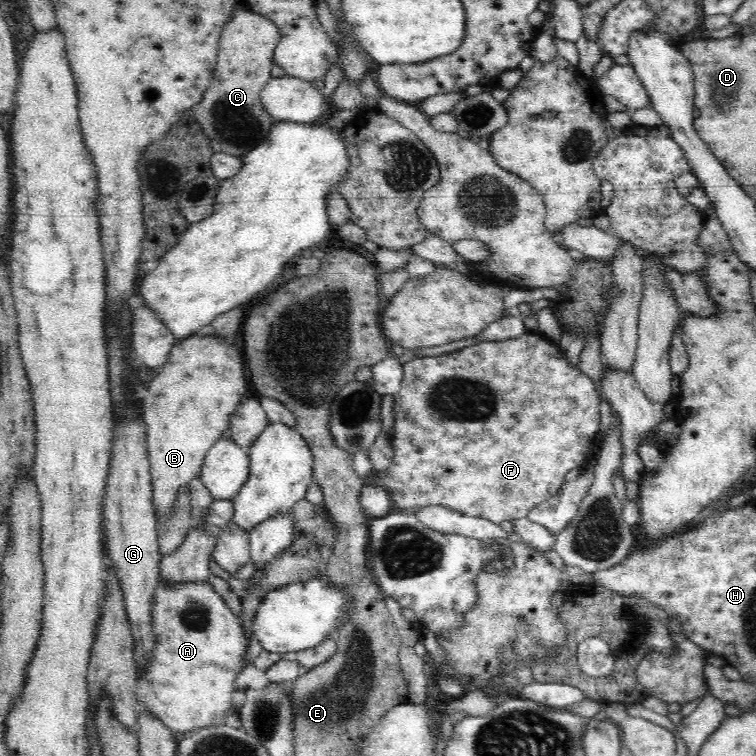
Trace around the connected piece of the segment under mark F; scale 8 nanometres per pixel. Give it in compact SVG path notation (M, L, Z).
M527 332L526 334L522 334L520 338L509 338L502 341L494 341L490 342L488 340L484 340L484 342L476 342L474 346L466 346L466 348L462 348L462 350L453 351L450 353L445 353L440 356L432 356L431 354L426 354L423 358L414 358L414 360L410 360L410 362L404 363L404 378L402 378L402 382L400 384L400 390L393 395L393 417L395 421L393 422L393 427L390 432L385 432L386 436L388 436L388 441L390 441L390 448L394 451L394 458L392 458L392 462L390 462L391 466L382 473L374 473L372 472L372 482L373 484L378 484L390 493L392 497L392 502L394 502L394 506L396 506L398 511L406 512L408 514L416 514L420 508L424 508L426 506L447 506L456 512L467 514L472 517L484 518L486 520L495 522L496 524L500 524L500 522L504 522L504 520L514 520L514 518L524 518L527 516L530 509L533 509L534 506L552 498L554 494L558 494L558 491L562 488L564 482L564 476L566 476L567 472L570 470L574 470L578 466L585 466L587 462L594 456L597 451L596 435L598 434L598 430L600 428L600 413L599 406L602 404L602 397L600 397L600 393L598 393L598 389L596 389L596 383L590 379L590 377L586 376L580 369L574 367L566 357L561 349L556 347L556 345L550 341L550 339L545 338L540 333L536 332Z

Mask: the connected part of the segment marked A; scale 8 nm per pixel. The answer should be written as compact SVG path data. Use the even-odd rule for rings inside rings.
M158 578L158 586L154 590L154 606L152 606L152 627L154 627L154 637L156 637L156 646L152 652L151 662L146 669L138 672L137 680L137 701L146 706L147 710L162 721L162 723L170 730L182 735L190 735L196 733L199 729L208 727L218 718L218 716L228 716L237 712L240 703L240 694L237 692L235 680L239 674L247 666L247 640L246 633L242 629L242 623L239 616L232 612L232 609L226 605L223 598L213 589L213 586L207 581L187 581L187 582L165 582Z

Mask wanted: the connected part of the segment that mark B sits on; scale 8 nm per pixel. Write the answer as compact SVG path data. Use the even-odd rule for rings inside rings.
M193 334L177 340L165 364L158 370L145 391L141 391L141 419L147 426L147 453L153 488L153 505L157 520L172 516L172 506L178 498L178 490L190 480L201 478L204 458L211 446L222 439L230 426L230 418L242 403L248 379L240 342L229 344L217 334L196 337Z

